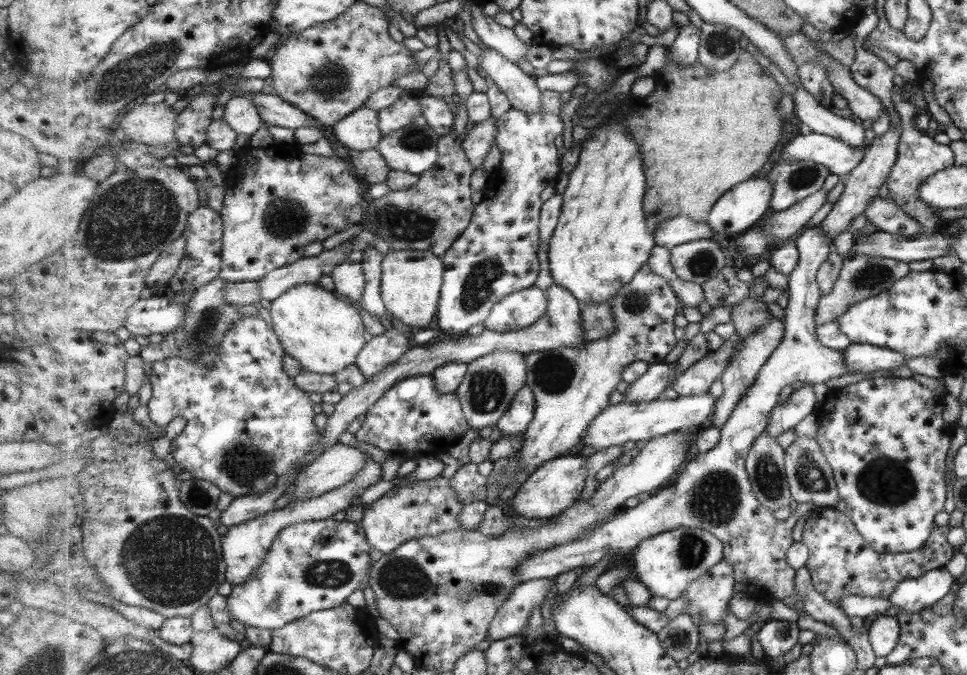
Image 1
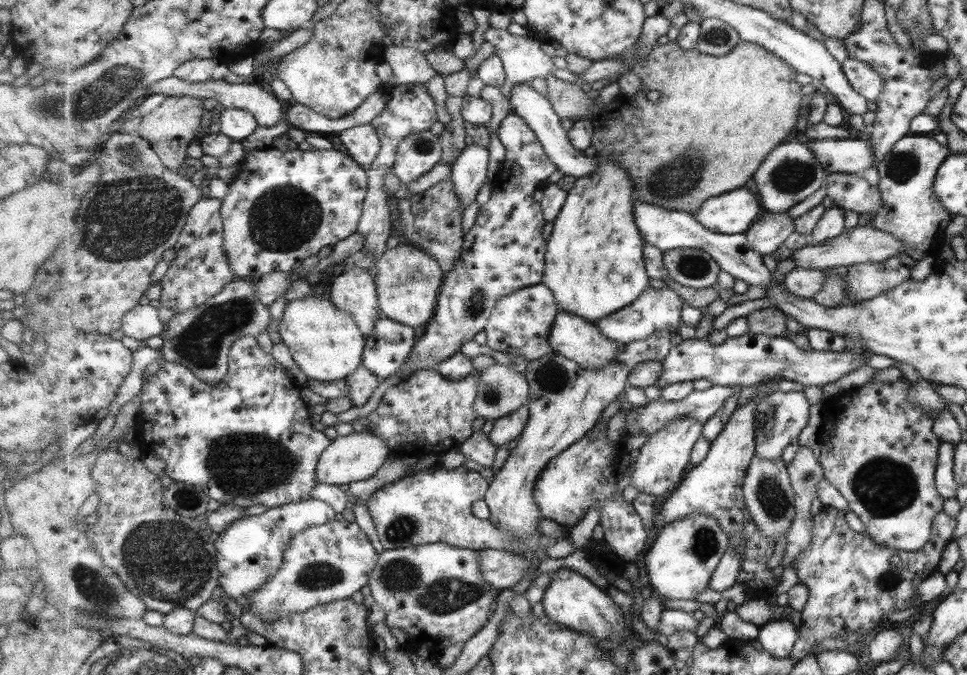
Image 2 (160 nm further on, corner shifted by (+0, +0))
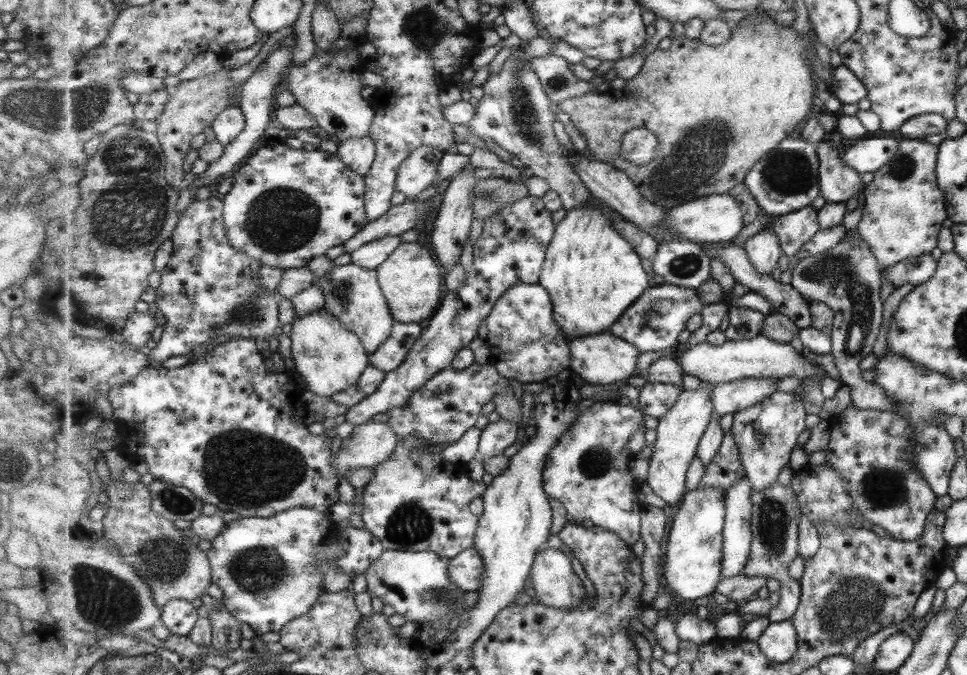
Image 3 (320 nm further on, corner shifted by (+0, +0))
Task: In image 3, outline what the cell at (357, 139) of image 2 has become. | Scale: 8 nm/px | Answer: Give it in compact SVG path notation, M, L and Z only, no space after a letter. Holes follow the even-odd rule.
M370 136L340 141L337 154L353 173L366 178L376 160L376 144Z

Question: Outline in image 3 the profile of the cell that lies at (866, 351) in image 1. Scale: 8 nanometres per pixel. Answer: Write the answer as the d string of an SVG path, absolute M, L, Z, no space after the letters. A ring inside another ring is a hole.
M763 334L749 340L728 340L721 346L711 346L704 341L693 347L684 347L681 353L680 365L685 375L697 376L702 381L713 384L760 376L778 378L778 380L795 376L802 382L807 377L814 377L822 371L819 364L815 365L806 360L793 346L775 342Z

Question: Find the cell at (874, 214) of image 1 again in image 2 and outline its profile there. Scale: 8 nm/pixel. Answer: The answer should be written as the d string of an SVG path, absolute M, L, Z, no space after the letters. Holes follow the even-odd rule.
M831 173L826 181L828 197L844 210L853 210L869 218L880 207L881 195L858 174Z

